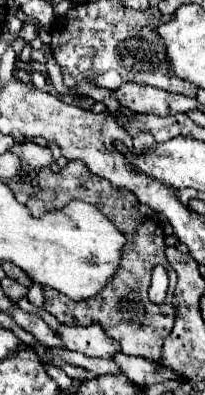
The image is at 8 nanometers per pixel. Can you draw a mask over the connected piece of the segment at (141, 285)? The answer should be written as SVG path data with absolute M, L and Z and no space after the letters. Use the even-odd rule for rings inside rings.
M71 160L57 174L51 172L51 168L41 168L37 172L37 184L39 184L41 190L55 192L57 198L49 204L39 202L35 198L27 200L27 206L29 206L31 214L37 216L37 214L43 214L47 210L63 208L63 204L77 198L77 200L83 200L87 204L97 206L99 210L105 210L105 216L109 220L113 220L113 224L117 224L117 228L123 234L127 234L127 244L125 244L121 268L119 268L117 276L111 280L111 284L107 284L107 288L101 290L99 296L91 298L89 302L71 302L69 298L65 298L57 290L45 288L45 310L49 314L53 314L61 324L69 324L69 326L99 324L109 338L113 338L121 344L123 354L141 356L141 358L147 358L151 362L159 362L163 342L171 334L173 320L175 320L175 308L171 304L171 294L173 294L173 288L175 288L175 282L177 282L177 274L165 258L163 228L157 222L153 222L153 220L149 220L149 218L145 218L137 212L135 194L131 194L127 188L115 188L105 178L99 178L99 176L91 174L87 170L87 166L83 166L83 162L79 162L79 160ZM157 264L163 264L167 268L169 280L171 280L171 288L167 290L167 298L161 304L153 304L147 296L149 282L151 282L151 272Z

